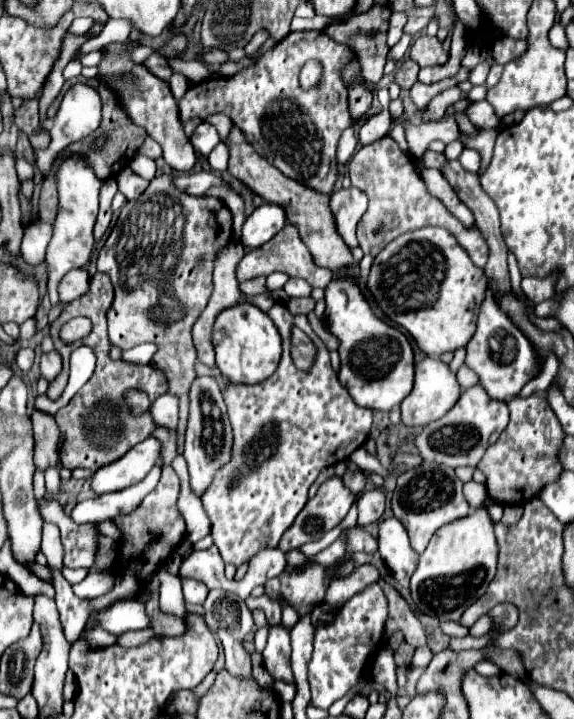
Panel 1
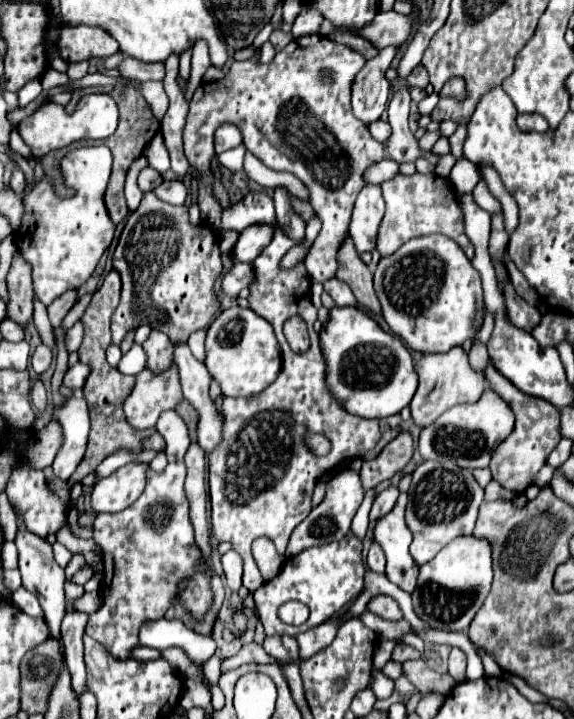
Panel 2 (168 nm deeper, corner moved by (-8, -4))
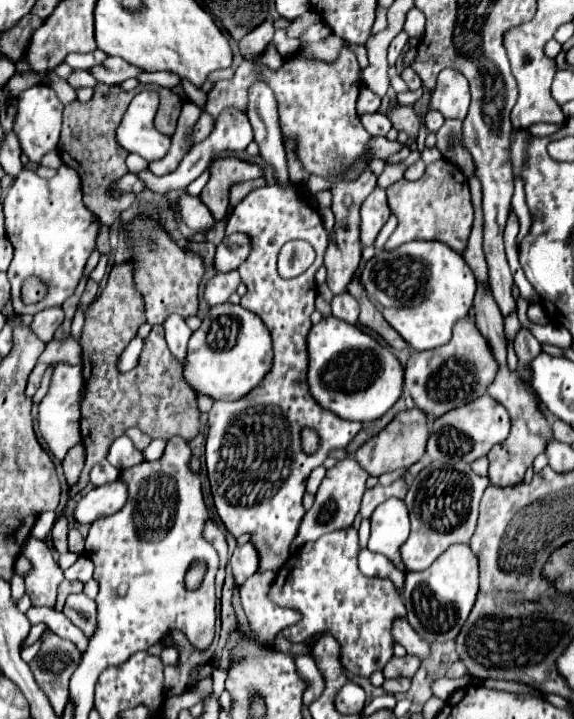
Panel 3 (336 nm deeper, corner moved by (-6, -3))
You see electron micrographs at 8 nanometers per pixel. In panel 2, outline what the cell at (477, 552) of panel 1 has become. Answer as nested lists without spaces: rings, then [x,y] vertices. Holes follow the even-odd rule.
[[[473,536],[455,538],[433,560],[429,560],[425,566],[419,568],[417,586],[411,594],[413,610],[433,630],[463,632],[469,628],[473,616],[487,598],[491,590],[491,578],[493,568],[489,542]]]

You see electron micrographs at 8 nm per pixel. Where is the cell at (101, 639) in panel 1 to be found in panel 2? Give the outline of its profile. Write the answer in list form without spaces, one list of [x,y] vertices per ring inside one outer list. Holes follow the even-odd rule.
[[[139,646],[137,650],[133,650],[133,658],[137,658],[137,660],[157,660],[157,658],[161,658],[161,652],[147,648],[147,646]]]

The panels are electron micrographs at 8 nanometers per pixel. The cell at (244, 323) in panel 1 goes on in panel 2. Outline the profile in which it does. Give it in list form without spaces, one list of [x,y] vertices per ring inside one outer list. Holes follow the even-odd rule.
[[[233,306],[223,310],[215,322],[207,330],[207,340],[205,340],[205,366],[215,382],[219,382],[223,396],[253,396],[265,390],[271,382],[275,382],[279,370],[281,370],[281,350],[279,342],[273,334],[273,326],[265,322],[265,318],[253,314],[249,308]]]

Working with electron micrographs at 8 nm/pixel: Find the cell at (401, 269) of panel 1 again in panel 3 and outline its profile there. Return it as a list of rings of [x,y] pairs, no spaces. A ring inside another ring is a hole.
[[[409,241],[393,251],[379,251],[365,263],[361,281],[387,323],[417,351],[445,345],[453,325],[469,315],[477,291],[471,267],[441,241]]]

